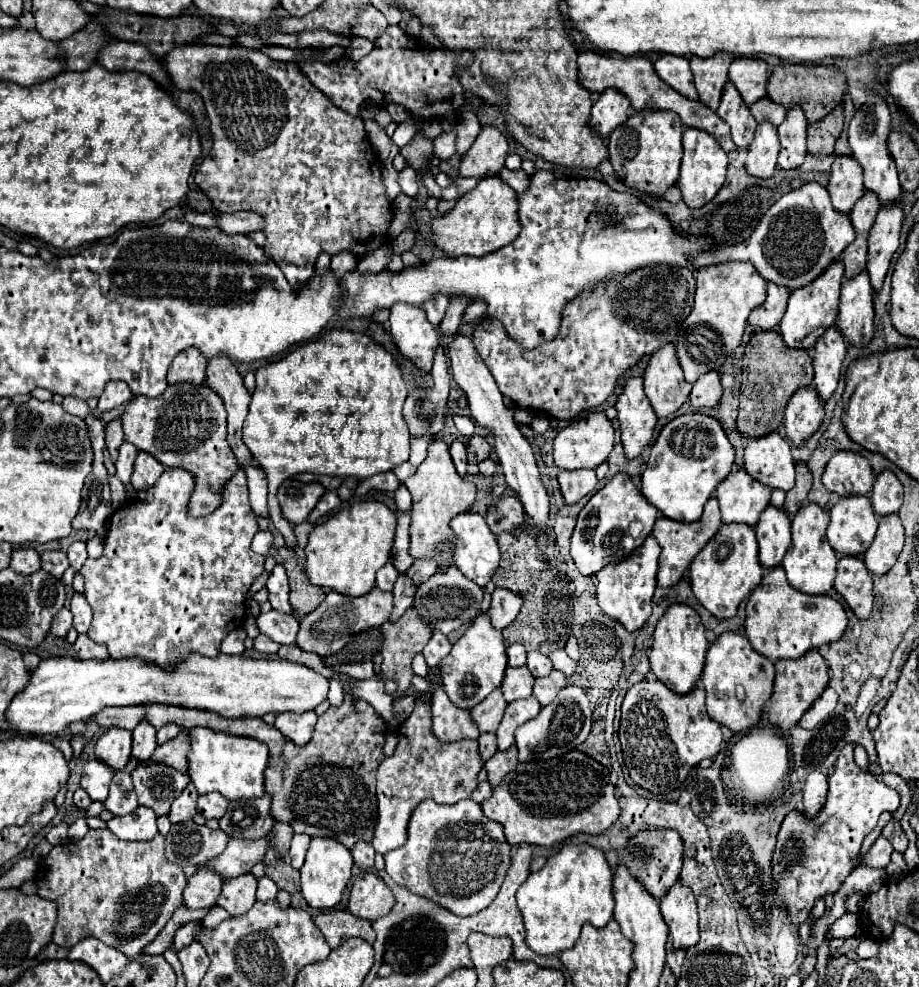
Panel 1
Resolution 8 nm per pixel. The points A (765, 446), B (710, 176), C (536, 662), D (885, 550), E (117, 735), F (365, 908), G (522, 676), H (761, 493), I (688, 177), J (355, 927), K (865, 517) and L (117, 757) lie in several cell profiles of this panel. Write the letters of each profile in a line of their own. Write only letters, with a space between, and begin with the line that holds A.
A
B I
C
D
E L
F
G
H
J
K

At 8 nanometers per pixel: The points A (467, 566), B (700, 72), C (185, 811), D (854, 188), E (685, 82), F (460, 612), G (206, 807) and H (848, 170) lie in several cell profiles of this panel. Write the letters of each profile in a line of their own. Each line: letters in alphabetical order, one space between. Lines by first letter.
A
B
C
D H
E
F
G

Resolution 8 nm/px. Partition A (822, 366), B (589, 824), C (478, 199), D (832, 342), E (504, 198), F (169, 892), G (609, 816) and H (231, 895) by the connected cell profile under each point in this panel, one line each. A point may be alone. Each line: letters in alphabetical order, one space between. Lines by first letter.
A D
B G
C E
F
H

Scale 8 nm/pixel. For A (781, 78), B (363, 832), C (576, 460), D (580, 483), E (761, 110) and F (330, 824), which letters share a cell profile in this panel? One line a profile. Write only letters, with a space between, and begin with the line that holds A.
A
B F
C
D
E

